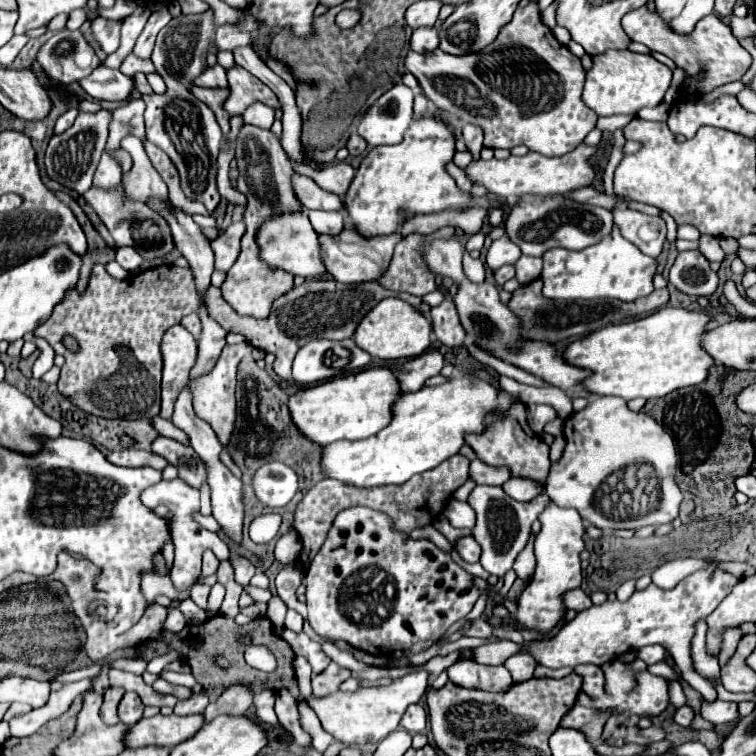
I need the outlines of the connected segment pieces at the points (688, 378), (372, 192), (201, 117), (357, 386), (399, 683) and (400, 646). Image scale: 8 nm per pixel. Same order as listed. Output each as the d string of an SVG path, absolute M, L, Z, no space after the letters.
M663 307L637 321L605 325L571 343L563 355L569 363L593 371L593 375L583 381L583 387L595 395L615 395L625 401L635 397L657 399L675 389L699 385L709 377L715 359L701 347L701 335L709 329L711 319L713 317L703 311Z
M435 115L415 117L405 131L405 137L397 145L381 145L369 149L363 157L357 175L343 197L345 209L353 223L353 229L371 235L389 235L395 233L399 223L407 215L417 213L437 213L443 209L453 209L461 205L477 205L493 209L499 203L489 201L473 201L471 195L463 195L455 185L455 179L447 173L445 165L455 155L455 133L453 129Z
M179 15L171 19L157 35L153 65L167 83L165 95L143 95L147 103L145 109L145 127L147 139L163 149L175 163L181 175L181 189L191 201L199 201L207 207L209 213L219 205L219 191L215 185L217 175L217 153L221 149L223 133L217 125L213 111L195 99L187 89L191 79L207 69L207 53L215 37L213 19L203 19L197 15Z
M371 367L355 375L337 377L317 387L297 391L289 399L293 423L305 437L321 445L339 439L367 439L385 429L393 419L393 403L399 399L401 387L397 373L387 367Z
M411 671L399 679L395 679L387 687L371 687L371 689L357 689L353 693L345 691L335 691L327 697L307 697L309 707L317 713L321 719L321 725L327 733L331 733L337 741L345 745L369 745L369 743L379 743L385 739L391 731L399 727L399 719L405 713L405 709L413 703L419 703L423 693L429 687L429 673L427 671Z
M349 507L341 511L321 549L313 557L305 579L309 625L321 637L347 641L349 645L383 657L411 657L437 643L453 623L463 619L479 599L481 591L463 567L451 555L429 539L411 539L409 533L393 527L393 521L369 507Z

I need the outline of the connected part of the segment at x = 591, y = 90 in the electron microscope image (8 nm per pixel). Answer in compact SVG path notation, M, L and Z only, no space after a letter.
M609 49L593 57L593 67L587 71L583 89L583 103L597 115L635 115L643 107L655 107L663 101L665 91L671 83L671 69L653 59L651 55L639 55L629 49Z

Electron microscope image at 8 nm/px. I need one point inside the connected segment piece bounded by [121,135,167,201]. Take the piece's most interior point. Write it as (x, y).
(143, 181)

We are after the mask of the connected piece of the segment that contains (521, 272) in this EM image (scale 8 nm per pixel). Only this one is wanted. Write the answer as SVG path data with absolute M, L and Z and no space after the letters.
M521 255L515 263L515 269L517 269L517 275L515 279L525 285L533 279L537 279L541 275L541 257L527 257L527 255Z

